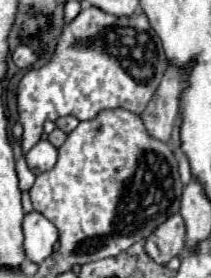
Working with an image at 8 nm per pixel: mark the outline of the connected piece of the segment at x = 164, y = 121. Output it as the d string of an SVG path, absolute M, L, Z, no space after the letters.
M169 66L153 100L149 102L149 106L141 114L147 132L161 142L169 142L169 136L173 132L175 118L179 114L181 88L183 88L181 70L175 66Z

